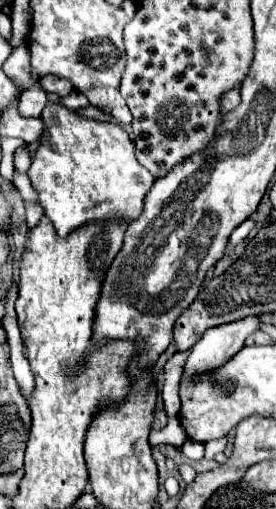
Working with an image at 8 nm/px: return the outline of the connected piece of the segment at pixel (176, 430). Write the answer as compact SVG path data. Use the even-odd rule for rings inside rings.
M174 417L168 421L168 425L162 429L162 431L152 431L150 433L150 445L162 445L162 443L170 443L170 445L176 445L180 447L182 443L186 441L186 433L180 425L180 421Z

